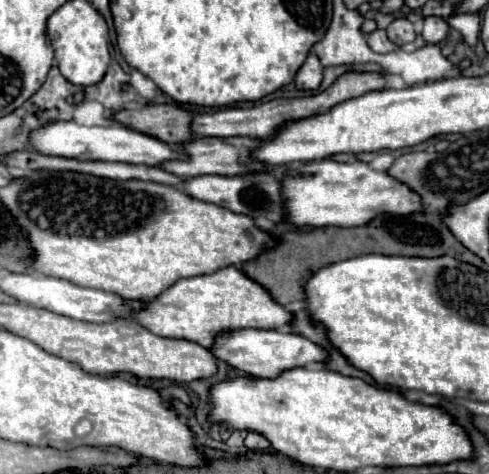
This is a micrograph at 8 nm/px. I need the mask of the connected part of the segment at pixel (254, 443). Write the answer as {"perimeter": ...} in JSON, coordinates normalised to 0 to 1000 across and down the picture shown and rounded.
{"perimeter":[[[505,916],[501,924],[501,945],[505,949],[546,949],[550,945],[550,932],[542,932],[542,924],[534,924],[530,916]]]}

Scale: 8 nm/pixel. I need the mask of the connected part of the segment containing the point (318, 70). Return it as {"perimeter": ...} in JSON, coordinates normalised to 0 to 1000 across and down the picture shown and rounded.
{"perimeter":[[[632,114],[616,148],[607,152],[603,181],[611,190],[648,190],[661,165],[661,139],[652,135],[652,122],[644,114]]]}

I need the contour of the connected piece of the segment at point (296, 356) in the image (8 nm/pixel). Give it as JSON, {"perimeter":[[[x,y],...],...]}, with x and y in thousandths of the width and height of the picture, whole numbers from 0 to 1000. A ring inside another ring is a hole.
{"perimeter":[[[493,692],[493,696],[464,696],[440,709],[436,730],[427,743],[444,755],[464,764],[468,772],[505,785],[505,789],[534,789],[534,797],[558,797],[558,789],[575,789],[575,781],[624,768],[665,764],[669,747],[656,730],[632,722],[620,709],[587,705],[579,696],[521,696],[521,692]]]}

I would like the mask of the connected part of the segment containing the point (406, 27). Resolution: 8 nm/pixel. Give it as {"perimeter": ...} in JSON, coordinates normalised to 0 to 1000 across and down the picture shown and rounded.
{"perimeter":[[[812,38],[791,55],[791,76],[804,93],[824,97],[824,93],[836,93],[849,84],[849,63],[832,38]]]}

